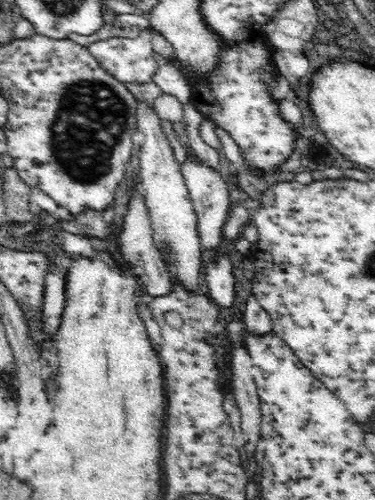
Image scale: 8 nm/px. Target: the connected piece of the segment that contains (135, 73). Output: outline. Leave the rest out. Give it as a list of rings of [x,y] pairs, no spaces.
[[[141,30],[135,38],[111,37],[95,41],[88,50],[101,67],[120,82],[149,82],[158,70],[158,56],[153,52],[150,30]]]

